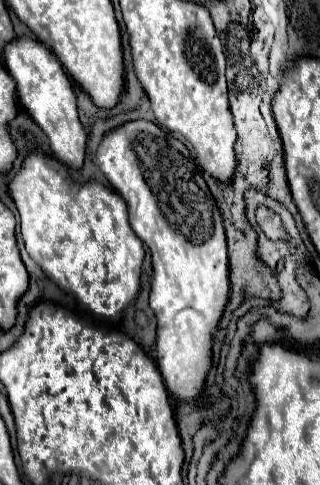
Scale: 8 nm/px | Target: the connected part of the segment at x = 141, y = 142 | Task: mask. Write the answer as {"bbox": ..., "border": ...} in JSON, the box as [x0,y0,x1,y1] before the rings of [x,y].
{"bbox":[98,119,230,401],"border":[[[136,119],[136,121],[128,121],[116,129],[112,129],[110,133],[106,133],[98,145],[98,167],[100,171],[106,175],[106,179],[110,181],[110,185],[122,195],[122,199],[126,201],[128,205],[128,221],[134,229],[134,233],[148,245],[150,249],[150,255],[152,255],[152,269],[154,269],[154,275],[152,275],[152,291],[150,291],[150,307],[156,315],[156,357],[158,357],[158,369],[164,377],[164,383],[166,383],[166,389],[170,391],[170,395],[176,399],[176,401],[192,401],[192,399],[198,399],[202,393],[204,393],[204,383],[206,383],[206,373],[210,369],[210,361],[212,361],[212,335],[220,323],[220,317],[224,313],[224,307],[228,303],[228,295],[230,295],[230,279],[228,279],[228,247],[226,247],[226,235],[224,235],[224,225],[222,225],[222,217],[220,217],[220,211],[210,195],[210,189],[202,177],[202,171],[200,167],[196,165],[196,161],[192,159],[190,151],[186,149],[186,145],[174,137],[172,133],[166,133],[166,131],[158,131],[158,125],[152,123],[152,121],[146,121],[146,119]]]}

